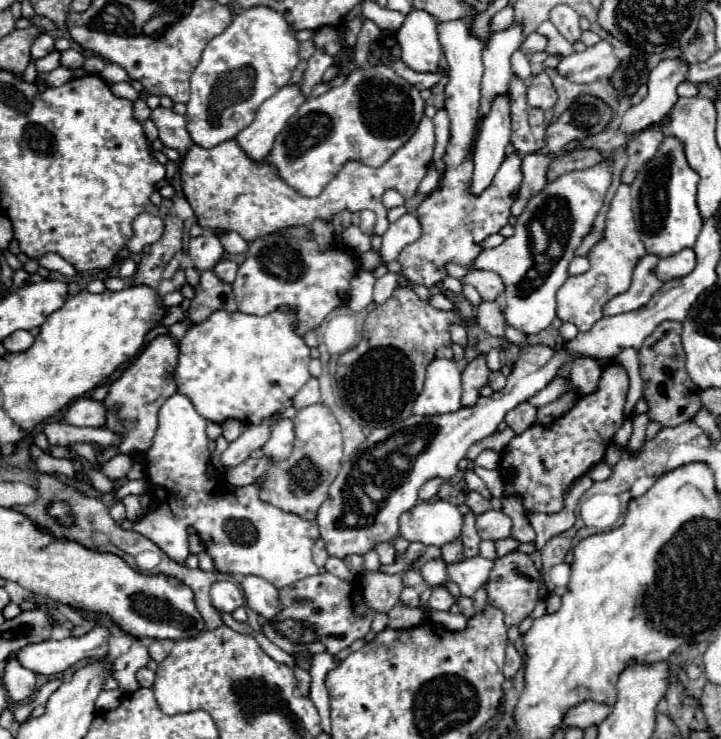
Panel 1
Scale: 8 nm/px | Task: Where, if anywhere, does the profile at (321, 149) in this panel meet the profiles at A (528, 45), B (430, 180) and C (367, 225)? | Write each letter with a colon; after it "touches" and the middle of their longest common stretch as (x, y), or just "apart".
A: apart
B: apart
C: apart

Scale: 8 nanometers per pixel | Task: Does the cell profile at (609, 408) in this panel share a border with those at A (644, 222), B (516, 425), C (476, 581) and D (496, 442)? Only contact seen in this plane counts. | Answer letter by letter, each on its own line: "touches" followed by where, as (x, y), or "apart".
A: apart
B: touches (524, 430)
C: apart
D: touches (507, 444)

